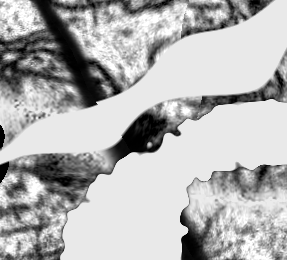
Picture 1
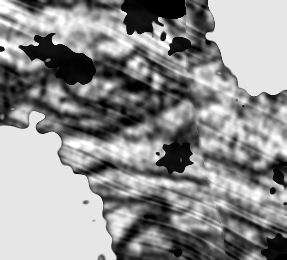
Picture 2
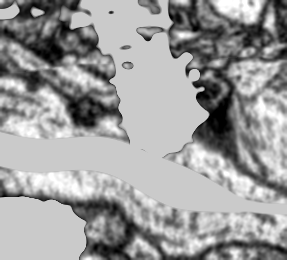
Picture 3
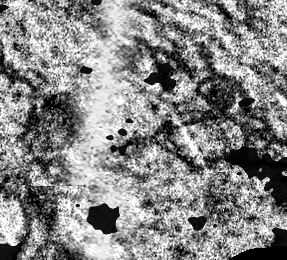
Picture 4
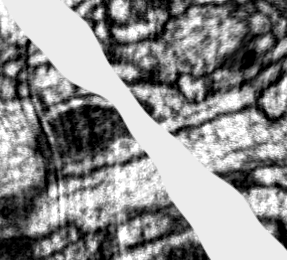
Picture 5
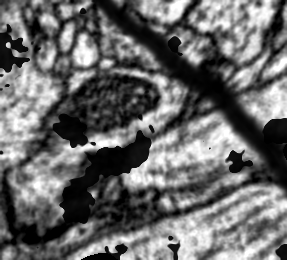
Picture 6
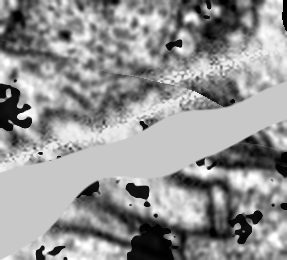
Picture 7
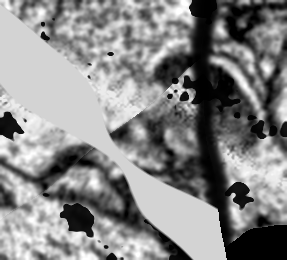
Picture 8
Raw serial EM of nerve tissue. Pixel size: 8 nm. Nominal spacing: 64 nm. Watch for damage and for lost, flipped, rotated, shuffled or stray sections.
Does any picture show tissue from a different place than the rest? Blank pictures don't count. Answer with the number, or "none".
4

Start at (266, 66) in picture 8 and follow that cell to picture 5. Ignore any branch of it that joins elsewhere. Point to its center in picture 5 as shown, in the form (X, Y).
(2, 86)

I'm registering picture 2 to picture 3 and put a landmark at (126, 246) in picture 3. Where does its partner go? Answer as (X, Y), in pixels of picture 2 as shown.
(118, 237)

